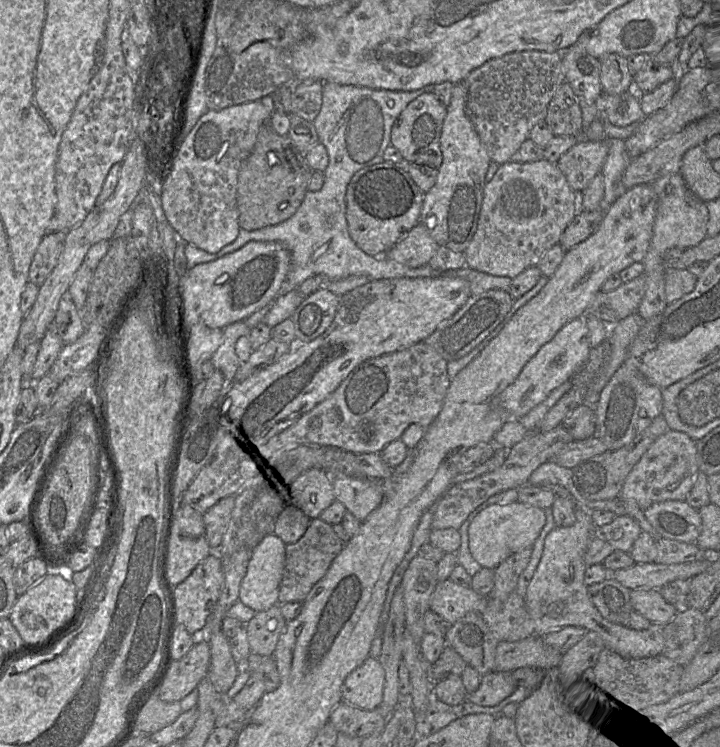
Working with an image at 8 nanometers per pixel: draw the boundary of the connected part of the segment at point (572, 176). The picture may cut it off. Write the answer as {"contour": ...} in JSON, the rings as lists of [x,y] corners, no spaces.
{"contour":[[[578,138],[579,141],[561,156],[557,164],[571,188],[581,192],[601,173],[609,152],[609,140]]]}

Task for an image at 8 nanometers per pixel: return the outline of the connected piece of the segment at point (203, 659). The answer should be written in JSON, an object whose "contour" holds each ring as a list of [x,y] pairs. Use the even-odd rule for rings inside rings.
{"contour":[[[195,640],[191,649],[169,667],[158,696],[165,702],[180,702],[207,676],[210,646],[207,640]]]}

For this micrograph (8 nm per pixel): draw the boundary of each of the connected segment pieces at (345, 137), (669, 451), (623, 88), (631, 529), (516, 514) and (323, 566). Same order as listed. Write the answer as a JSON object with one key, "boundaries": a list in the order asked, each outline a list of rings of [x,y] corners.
{"boundaries":[[[[324,82],[321,109],[313,121],[319,142],[326,147],[329,155],[328,166],[323,172],[323,187],[319,191],[308,190],[301,205],[289,219],[277,225],[253,231],[240,228],[237,238],[217,253],[208,253],[193,244],[186,243],[184,252],[187,259],[187,270],[232,253],[250,241],[264,241],[283,244],[291,253],[291,266],[294,263],[302,266],[297,270],[292,281],[288,272],[278,295],[285,295],[298,288],[308,277],[316,274],[325,275],[327,280],[343,279],[351,275],[365,275],[370,281],[448,274],[467,280],[471,294],[481,294],[492,289],[509,291],[511,278],[491,275],[469,267],[440,273],[428,263],[411,268],[383,255],[371,256],[355,243],[349,232],[346,218],[346,192],[352,177],[359,170],[384,161],[384,152],[391,144],[391,129],[394,122],[416,98],[424,93],[433,93],[434,86],[427,85],[415,91],[392,91]]],[[[668,430],[660,435],[627,475],[619,493],[624,501],[635,502],[642,510],[655,502],[685,501],[699,472],[696,441],[687,434]]],[[[611,53],[603,56],[601,63],[603,94],[621,95],[634,87],[634,74],[630,71],[627,58]]],[[[618,515],[610,523],[598,527],[595,536],[606,541],[614,550],[629,552],[640,533],[640,526],[632,517]]],[[[520,502],[506,505],[492,504],[483,509],[468,530],[472,557],[483,567],[495,569],[511,554],[532,547],[545,525],[545,509]]],[[[320,517],[311,519],[305,534],[294,544],[286,546],[283,577],[279,587],[278,605],[286,603],[302,603],[312,587],[320,581],[332,561],[342,551],[345,543],[333,529],[333,525]]]]}

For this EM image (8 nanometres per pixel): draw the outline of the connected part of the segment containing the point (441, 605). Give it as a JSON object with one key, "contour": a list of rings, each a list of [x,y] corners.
{"contour":[[[450,577],[439,582],[430,599],[430,609],[438,614],[447,625],[452,625],[467,613],[483,614],[488,596],[476,593],[471,586],[462,586]]]}

